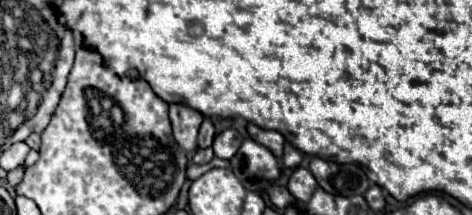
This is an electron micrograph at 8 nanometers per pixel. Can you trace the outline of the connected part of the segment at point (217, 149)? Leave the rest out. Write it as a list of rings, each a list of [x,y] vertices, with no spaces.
[[[228,128],[228,130],[222,130],[214,138],[212,150],[214,150],[214,156],[224,158],[224,160],[230,160],[238,152],[238,146],[240,144],[242,144],[242,136],[234,128]]]

